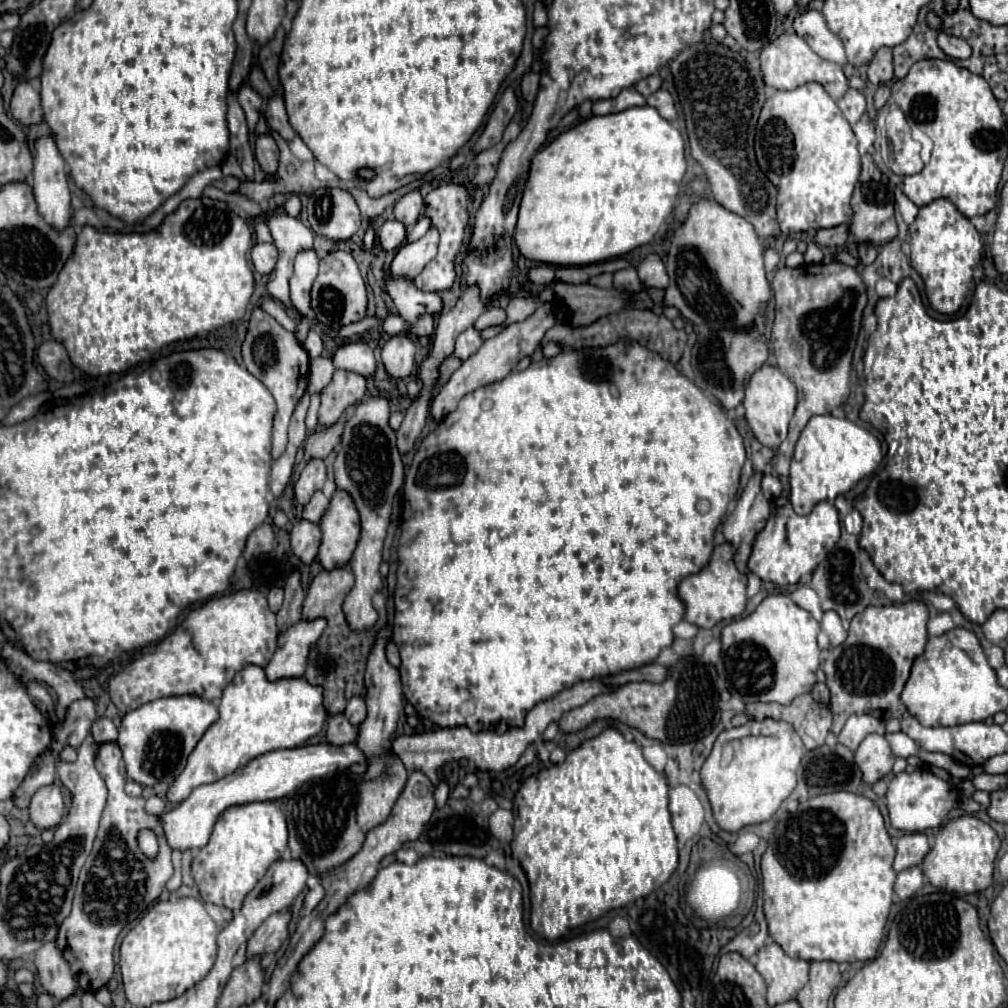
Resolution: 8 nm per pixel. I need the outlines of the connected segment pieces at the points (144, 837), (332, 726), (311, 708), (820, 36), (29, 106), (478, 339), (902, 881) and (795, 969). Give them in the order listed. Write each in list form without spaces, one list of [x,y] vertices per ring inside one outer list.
[[[140,831],[140,835],[138,835],[138,845],[140,845],[140,849],[142,849],[150,859],[158,853],[158,841],[156,841],[156,837],[154,837],[152,831]]]
[[[332,715],[330,723],[328,723],[328,743],[332,745],[346,745],[352,743],[356,739],[358,729],[354,725],[350,725],[350,721],[346,721],[344,715]]]
[[[246,665],[224,689],[218,705],[220,717],[198,741],[196,749],[188,757],[186,769],[168,789],[168,801],[184,801],[196,787],[222,779],[258,755],[276,749],[292,749],[318,735],[326,719],[322,701],[322,687],[310,685],[306,677],[270,681],[264,667]]]
[[[806,9],[804,13],[800,13],[794,23],[792,23],[794,31],[804,37],[810,45],[810,49],[814,49],[820,57],[834,61],[838,65],[846,63],[846,53],[844,53],[844,45],[840,43],[840,39],[828,29],[826,19],[820,11],[816,9]]]
[[[18,81],[10,101],[10,113],[22,125],[34,125],[42,121],[40,93],[30,85],[30,81]]]
[[[470,327],[466,331],[460,333],[460,337],[456,339],[456,349],[454,349],[454,355],[460,357],[462,361],[468,359],[472,353],[478,351],[478,347],[484,343],[480,331],[476,327]]]
[[[920,867],[904,869],[904,871],[900,871],[898,877],[896,877],[894,893],[896,893],[900,899],[910,899],[910,897],[922,887],[922,881],[924,881],[924,875],[922,875],[922,869],[920,869]]]
[[[776,943],[766,945],[758,951],[756,971],[768,985],[770,1007],[796,999],[796,993],[808,981],[808,963],[802,959],[790,959]]]

